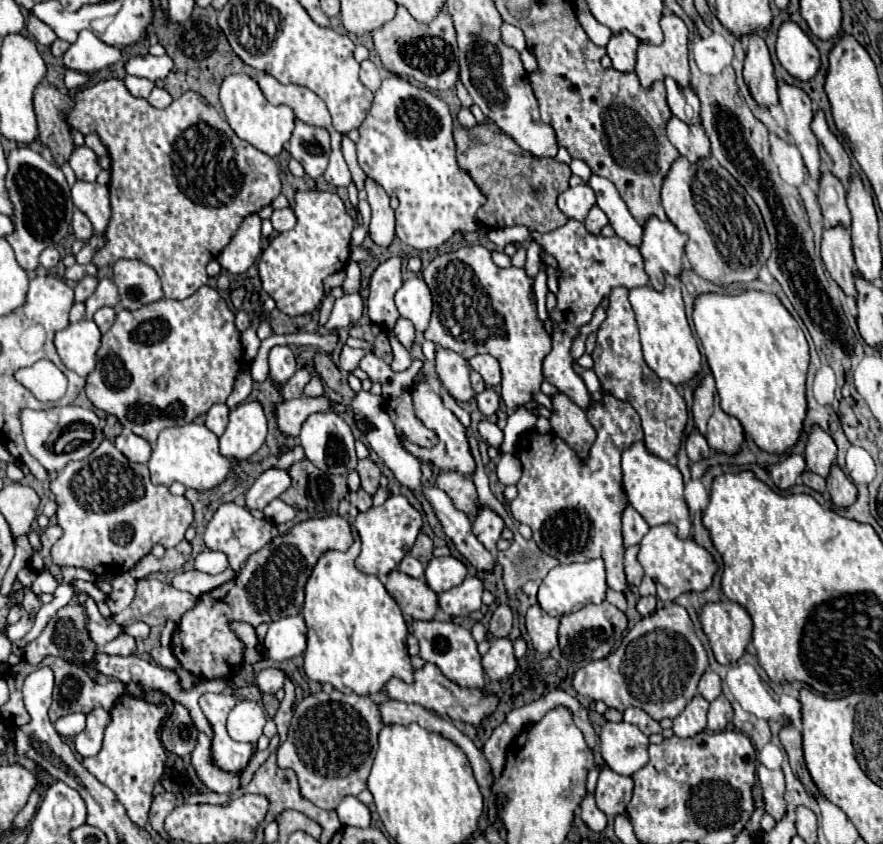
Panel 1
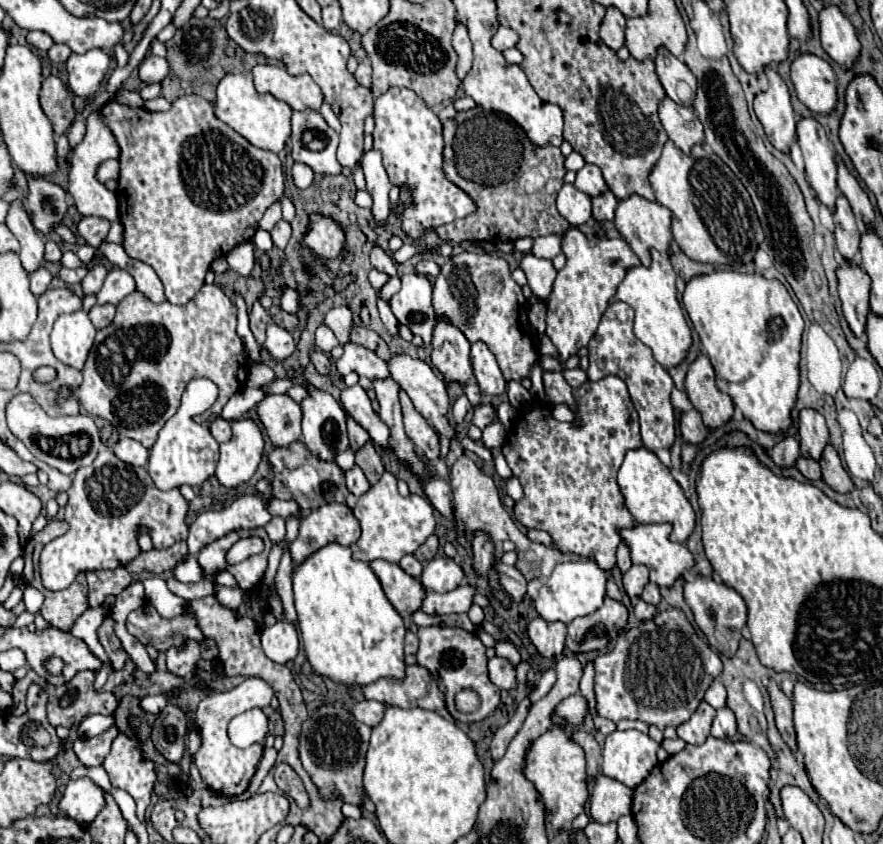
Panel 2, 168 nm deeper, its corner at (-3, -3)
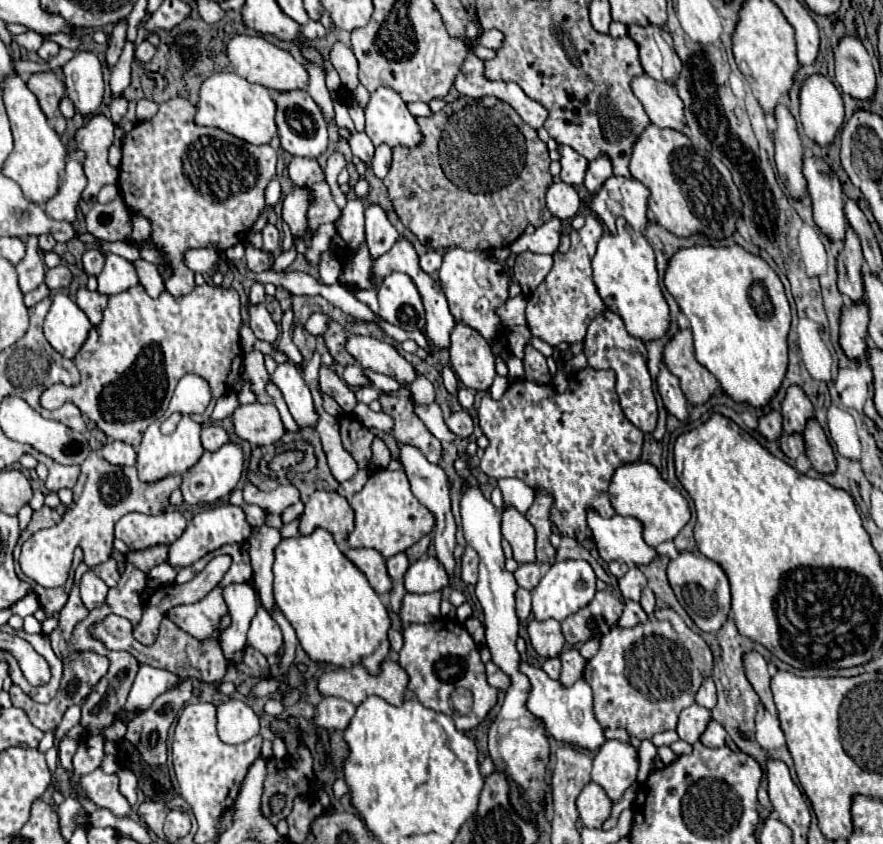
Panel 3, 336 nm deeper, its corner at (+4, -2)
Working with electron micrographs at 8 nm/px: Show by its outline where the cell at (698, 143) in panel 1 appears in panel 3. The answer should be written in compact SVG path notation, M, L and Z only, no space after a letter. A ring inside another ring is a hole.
M642 74L632 80L632 90L642 102L646 114L658 128L670 128L682 132L686 126L684 104L676 94L676 88L668 82L656 82Z

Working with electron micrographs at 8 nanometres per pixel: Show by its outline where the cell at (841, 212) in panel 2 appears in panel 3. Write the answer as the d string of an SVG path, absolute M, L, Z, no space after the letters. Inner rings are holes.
M848 226L842 250L836 258L836 270L838 270L838 290L846 294L852 302L860 302L864 298L862 268L864 268L864 256L860 250L860 240L856 238L852 226Z

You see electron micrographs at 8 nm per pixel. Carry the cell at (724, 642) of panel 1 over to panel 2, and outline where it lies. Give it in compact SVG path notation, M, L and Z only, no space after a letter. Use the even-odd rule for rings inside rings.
M695 575L693 581L685 581L683 597L685 597L685 603L693 611L695 623L707 635L711 647L715 647L725 657L733 655L737 651L737 645L741 639L741 629L747 621L747 607L745 607L743 597L735 589L727 587L723 581L705 577L705 575Z

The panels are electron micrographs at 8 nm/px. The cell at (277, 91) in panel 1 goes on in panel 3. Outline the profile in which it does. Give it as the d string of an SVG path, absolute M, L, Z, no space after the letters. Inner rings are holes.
M244 34L234 36L228 44L228 58L236 74L246 78L248 82L262 84L272 92L290 92L290 90L300 90L308 86L306 68L298 60L294 60L290 52L280 50L278 46L274 46L262 36L244 36Z

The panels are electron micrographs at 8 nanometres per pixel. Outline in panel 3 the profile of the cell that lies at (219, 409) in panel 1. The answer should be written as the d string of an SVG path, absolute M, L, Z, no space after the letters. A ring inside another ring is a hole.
M216 424L202 426L202 446L206 450L218 450L224 442L228 442L228 434L222 426L216 426Z

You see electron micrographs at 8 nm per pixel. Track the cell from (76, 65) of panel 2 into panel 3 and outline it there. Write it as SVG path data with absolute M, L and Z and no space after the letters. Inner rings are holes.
M80 50L74 58L62 66L66 94L72 100L74 108L82 116L92 116L104 94L104 80L102 80L102 64L96 54L88 50Z

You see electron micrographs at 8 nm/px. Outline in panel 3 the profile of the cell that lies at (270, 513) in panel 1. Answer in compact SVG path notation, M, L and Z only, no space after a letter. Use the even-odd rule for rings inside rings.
M252 484L244 486L244 502L260 506L266 514L282 514L288 506L296 504L298 500L298 490L292 484L282 484L272 492L262 492Z

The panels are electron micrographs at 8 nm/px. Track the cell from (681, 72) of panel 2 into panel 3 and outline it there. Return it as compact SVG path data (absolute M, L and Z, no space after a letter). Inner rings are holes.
M632 26L632 30L628 30L630 38L638 44L638 50L640 50L640 62L642 62L642 68L644 72L658 80L658 82L664 82L662 78L662 52L658 48L658 42L654 38L654 32L658 34L668 34L668 30L660 30L656 26Z

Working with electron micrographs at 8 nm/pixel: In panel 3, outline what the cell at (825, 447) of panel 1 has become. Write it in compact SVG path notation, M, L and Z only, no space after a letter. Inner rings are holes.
M790 386L788 394L782 402L782 418L784 418L784 434L804 434L808 420L814 416L812 402L798 386Z

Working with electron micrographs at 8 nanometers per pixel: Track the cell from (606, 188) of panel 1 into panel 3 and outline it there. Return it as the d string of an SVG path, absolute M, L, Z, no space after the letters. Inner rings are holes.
M560 146L560 154L562 154L562 160L560 160L562 182L566 182L570 186L580 186L584 182L586 170L588 170L588 160L584 156L576 154L570 146Z

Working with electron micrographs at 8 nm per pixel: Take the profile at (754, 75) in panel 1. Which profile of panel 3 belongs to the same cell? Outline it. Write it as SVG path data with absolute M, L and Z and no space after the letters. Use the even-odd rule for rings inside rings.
M778 104L772 112L776 120L776 130L772 132L772 142L776 148L776 168L778 176L786 184L786 190L794 198L802 198L806 194L806 182L802 176L802 154L804 146L798 138L796 122L790 110L784 104Z

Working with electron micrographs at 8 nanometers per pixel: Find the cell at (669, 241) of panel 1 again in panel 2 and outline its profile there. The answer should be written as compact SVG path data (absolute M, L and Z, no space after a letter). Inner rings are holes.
M629 195L627 199L621 199L615 209L615 229L627 241L631 251L641 259L641 263L647 267L651 263L649 249L657 249L661 253L669 253L669 241L671 241L671 211L663 207L659 201L643 199L641 195Z

